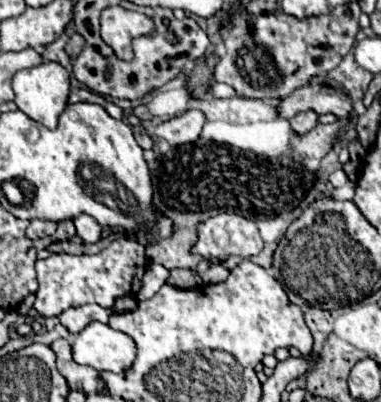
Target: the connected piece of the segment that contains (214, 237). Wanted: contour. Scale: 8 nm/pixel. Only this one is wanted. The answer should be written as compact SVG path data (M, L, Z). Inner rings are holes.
M217 214L199 224L197 230L199 240L193 246L193 252L201 254L213 264L219 264L221 258L231 254L251 258L263 250L257 224L237 214Z

